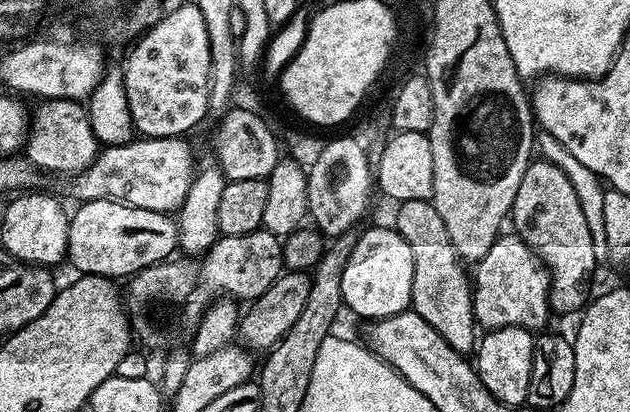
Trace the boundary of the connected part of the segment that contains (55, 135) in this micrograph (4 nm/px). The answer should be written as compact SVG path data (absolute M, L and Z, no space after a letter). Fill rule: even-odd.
M43 99L32 111L25 158L43 173L66 175L83 171L97 157L100 144L90 124L90 112L76 99Z

